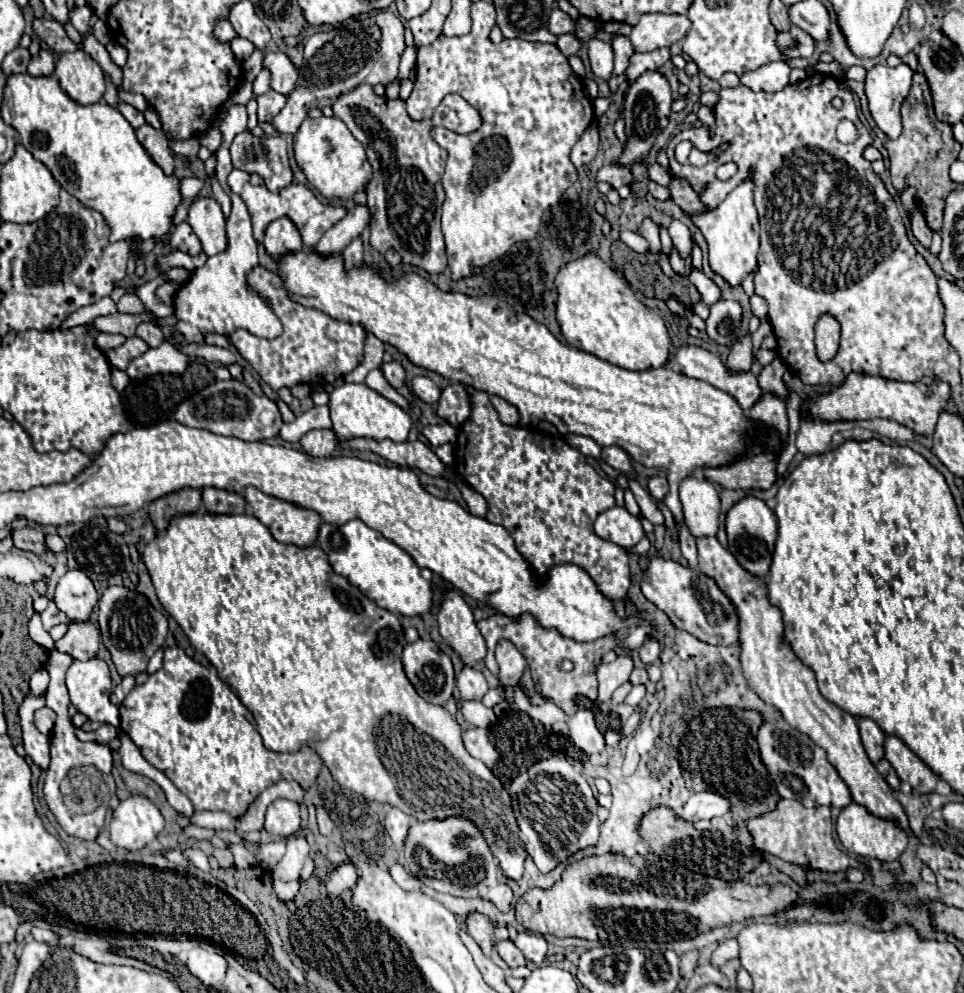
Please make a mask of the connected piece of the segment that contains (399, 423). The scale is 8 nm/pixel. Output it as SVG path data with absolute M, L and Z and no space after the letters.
M344 383L342 387L330 393L330 419L334 423L332 429L340 441L362 437L362 439L374 439L374 441L390 439L394 443L402 443L408 439L408 433L412 427L412 419L404 409L384 399L380 393L372 391L364 383Z

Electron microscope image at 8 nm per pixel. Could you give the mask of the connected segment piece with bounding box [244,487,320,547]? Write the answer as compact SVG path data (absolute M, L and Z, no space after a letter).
M246 487L244 499L252 507L252 515L270 529L276 541L296 547L310 547L316 543L320 527L318 513L264 495L256 487Z

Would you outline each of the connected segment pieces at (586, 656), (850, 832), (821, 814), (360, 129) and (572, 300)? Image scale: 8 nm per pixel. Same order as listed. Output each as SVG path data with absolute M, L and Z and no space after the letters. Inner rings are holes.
M494 613L486 619L480 619L478 629L480 629L480 633L482 633L482 637L486 639L486 645L488 645L488 655L486 655L484 665L490 669L490 673L496 673L496 659L494 659L496 643L500 639L510 639L516 645L516 649L528 661L532 679L536 683L536 693L542 695L544 699L554 701L568 715L574 715L578 711L576 701L574 701L578 695L586 695L588 699L596 699L596 695L598 695L596 669L598 669L604 653L608 653L616 647L614 633L604 635L600 639L594 639L594 641L588 641L588 643L578 643L574 639L568 639L568 637L560 635L560 631L556 631L556 629L546 629L546 627L538 625L538 621L530 613L522 613L518 617L506 617L502 613ZM564 659L574 663L572 671L562 671L560 669L560 661L564 661Z
M850 803L846 809L842 809L842 813L838 815L838 821L836 821L836 831L838 831L840 843L850 853L856 853L856 855L868 857L868 859L878 859L882 863L896 861L908 845L908 835L904 835L896 827L896 823L884 823L884 819L876 819L876 817L868 815L868 811L864 807L860 807L858 803Z
M782 799L778 803L776 811L750 819L746 823L746 829L752 833L756 849L768 851L770 855L780 857L784 861L802 865L804 869L820 869L820 871L846 871L848 867L864 869L856 859L850 859L846 853L842 853L836 847L836 843L832 839L830 807L806 809L800 801Z
M368 85L342 95L332 109L334 115L346 123L352 135L364 143L374 169L372 183L366 189L370 209L370 247L380 253L392 247L402 255L404 265L422 267L428 273L442 273L446 269L446 249L440 231L440 207L444 201L440 179L444 175L444 163L426 161L426 151L436 147L428 141L430 129L434 125L444 125L452 131L470 133L482 123L480 113L460 95L454 97L452 93L450 97L444 97L432 119L412 121L402 99L386 101L384 97L374 95Z
M586 255L584 259L576 259L576 263L562 267L556 277L556 289L556 319L562 335L572 347L628 371L658 369L668 363L672 341L662 317L648 309L634 291L624 285L622 277L596 255Z

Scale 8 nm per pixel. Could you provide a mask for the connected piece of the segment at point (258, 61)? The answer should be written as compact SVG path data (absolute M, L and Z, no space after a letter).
M254 51L250 59L242 63L242 73L246 81L254 81L258 77L258 73L262 71L262 59L264 59L264 51Z

